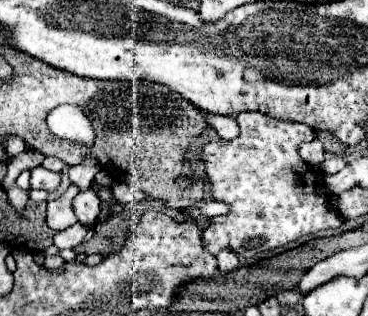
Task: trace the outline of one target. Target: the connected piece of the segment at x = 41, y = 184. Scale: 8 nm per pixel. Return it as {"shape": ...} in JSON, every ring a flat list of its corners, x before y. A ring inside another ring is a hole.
{"shape":[[36,167,36,169,32,169,30,185,32,185,32,189,54,191,60,185,60,179,62,179,62,173,54,173,54,171,48,171,44,167]]}

